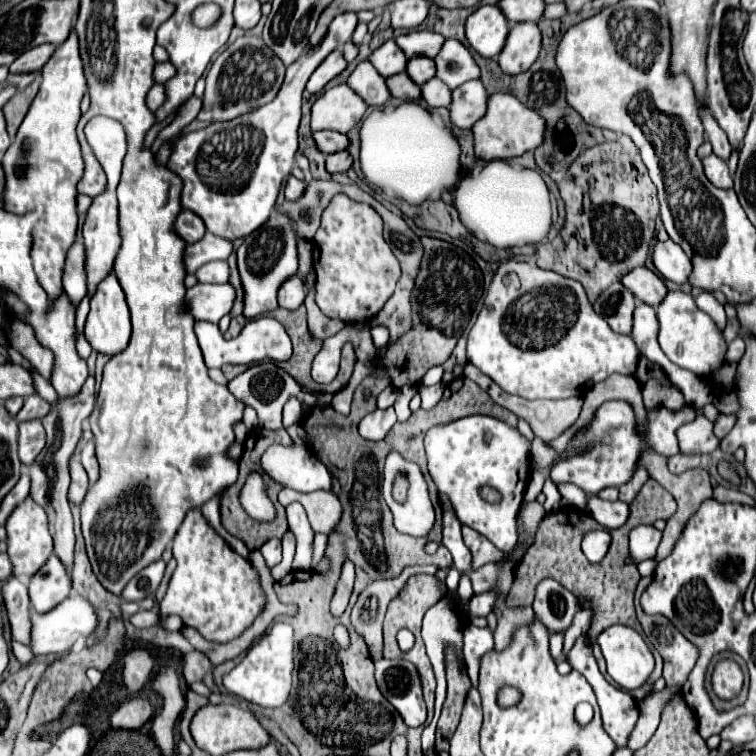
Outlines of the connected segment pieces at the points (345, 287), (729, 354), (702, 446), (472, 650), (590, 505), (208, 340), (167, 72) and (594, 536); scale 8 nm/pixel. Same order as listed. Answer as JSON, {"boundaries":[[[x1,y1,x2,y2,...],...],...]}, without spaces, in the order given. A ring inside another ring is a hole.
{"boundaries":[[[345,194,333,196,323,212,321,226,313,238,317,244,317,306,329,318,343,322,369,322,391,298,401,276,397,258,383,238,383,220,367,204,355,202]],[[735,338,735,340,727,346,725,360,727,360,727,362,737,364,737,362,739,362,739,358,743,356,743,352,745,352,745,342,743,342,743,338]],[[699,412,697,420,677,429,679,450,685,456,711,454,719,446,719,438,713,434,713,424]],[[467,626,465,628,465,662,467,662,467,674,471,678,471,684,477,686,477,674,479,674,479,660,483,654,493,650,493,630,489,626,477,628,477,626]],[[589,496,587,498,587,512,593,516,603,528,613,530,625,524,629,518,629,504,615,500,615,502,605,502,599,496]],[[195,322,195,336,199,340,207,368,221,368,223,364,237,364,237,348,225,344,219,326,209,322]],[[157,62,155,64,155,82,157,84,163,84,173,76,175,76,175,68,171,66,171,62]],[[595,530,595,532,587,532,583,536,581,542,581,550,587,556,589,562,601,562,609,550,611,544,611,534,607,530]]]}

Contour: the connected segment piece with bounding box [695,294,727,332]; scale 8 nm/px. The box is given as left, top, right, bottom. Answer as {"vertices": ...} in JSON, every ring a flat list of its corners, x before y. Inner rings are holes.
{"vertices":[[699,294,695,298,695,304,699,310,703,310,705,314,709,314,713,318,713,322,717,324,717,328,723,332,725,330,725,324,727,324,727,318,725,318,725,308,723,304,719,304,715,300,713,294]]}

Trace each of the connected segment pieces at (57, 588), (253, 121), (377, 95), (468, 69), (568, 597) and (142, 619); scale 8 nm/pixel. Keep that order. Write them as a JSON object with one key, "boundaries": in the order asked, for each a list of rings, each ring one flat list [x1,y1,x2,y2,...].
{"boundaries":[[[53,554,47,564,29,580,29,598,37,612,49,612,71,592,71,574]],[[339,14,329,24,327,36,287,68,283,86,273,102,235,120,213,122,203,130,173,138,167,168,183,180,181,208,195,212,205,222,207,232,225,240,237,240,249,236,269,220,281,182,291,174,295,160,305,84,327,54,351,40,355,26,357,14]],[[367,60,357,64,357,68,351,72,347,84,353,92,357,92,363,98,365,104,369,104,373,108,383,106,391,98,389,90,385,88,385,78,377,76,377,70]],[[449,38,443,42,435,60,435,76,443,80,451,90,465,84,467,80,479,78,479,68,471,56,471,52,457,40]],[[545,578,537,584,531,606,549,632,565,632,581,608,579,600,553,578]],[[139,610,137,614,133,614,133,616,129,618,129,622,131,622,135,628,151,628,151,626,159,624,161,618,159,618,155,612,151,612,151,610]]]}

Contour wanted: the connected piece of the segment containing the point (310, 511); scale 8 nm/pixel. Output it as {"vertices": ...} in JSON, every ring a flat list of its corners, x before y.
{"vertices":[[284,488,278,494,278,501,284,507,293,502,301,502,307,510,309,524,315,532,331,534,333,528,337,526,337,520,341,518,341,502,329,490,315,490,309,494,301,494]]}

